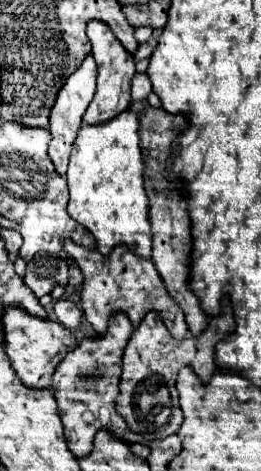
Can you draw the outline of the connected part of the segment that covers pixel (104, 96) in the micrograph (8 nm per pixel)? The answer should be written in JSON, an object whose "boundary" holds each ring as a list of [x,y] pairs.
{"boundary":[[[91,21],[87,25],[87,35],[89,35],[89,41],[93,45],[91,53],[93,53],[93,59],[97,63],[99,77],[97,77],[97,93],[95,93],[83,121],[87,125],[101,125],[101,123],[115,119],[117,115],[121,115],[123,111],[129,109],[129,105],[131,105],[131,79],[135,75],[135,61],[123,49],[123,45],[117,41],[113,31],[103,21]]]}

